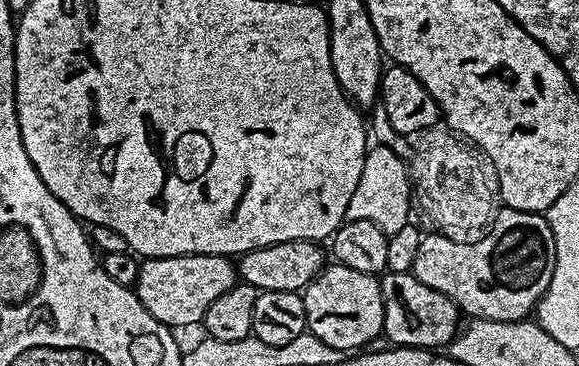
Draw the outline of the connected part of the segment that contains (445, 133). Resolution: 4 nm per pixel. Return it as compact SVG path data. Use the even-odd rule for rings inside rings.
M436 127L417 131L411 138L411 156L409 167L413 176L413 189L417 203L435 220L434 228L454 241L476 241L490 229L495 221L495 214L501 208L499 200L499 178L493 163L486 155L454 134L446 127Z

